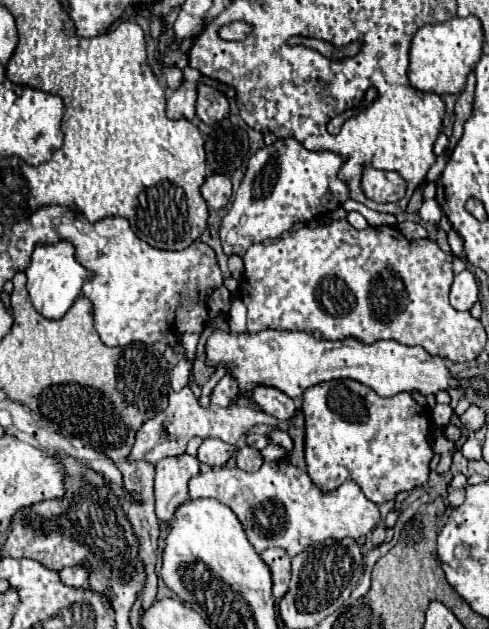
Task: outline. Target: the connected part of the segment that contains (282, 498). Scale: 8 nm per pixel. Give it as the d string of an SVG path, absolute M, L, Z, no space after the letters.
M271 461L271 463L263 463L263 467L255 473L247 473L239 467L227 469L227 467L213 467L207 473L199 473L195 477L189 479L189 501L195 501L199 497L215 497L217 501L221 501L223 505L231 507L235 511L235 515L239 517L239 521L243 523L251 545L261 553L269 547L283 547L291 557L295 557L297 553L305 551L309 545L315 545L319 541L325 539L345 539L345 537L361 537L367 535L369 531L373 531L373 527L379 521L379 507L369 501L361 487L347 479L339 489L335 491L319 491L319 487L315 487L315 483L311 483L311 477L307 475L307 471L291 465L289 461Z

